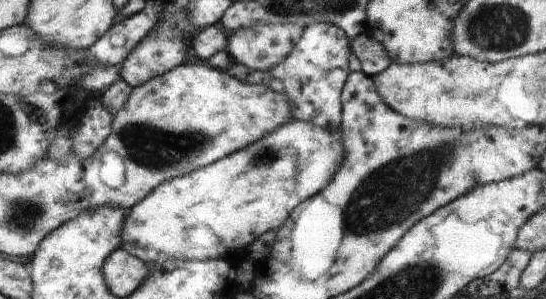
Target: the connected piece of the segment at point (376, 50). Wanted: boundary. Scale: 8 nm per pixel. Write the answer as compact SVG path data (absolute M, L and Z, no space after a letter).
M365 32L354 38L351 50L361 63L361 71L371 78L376 77L392 63L383 45L367 36Z

